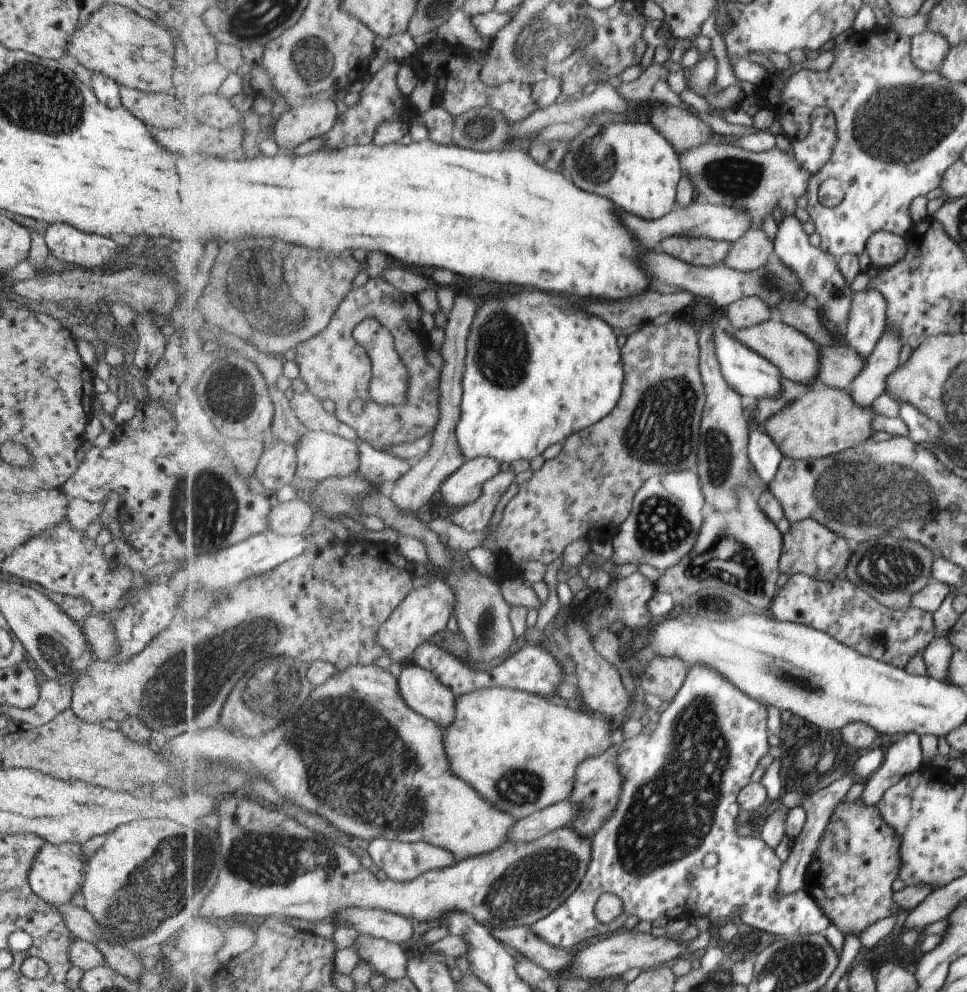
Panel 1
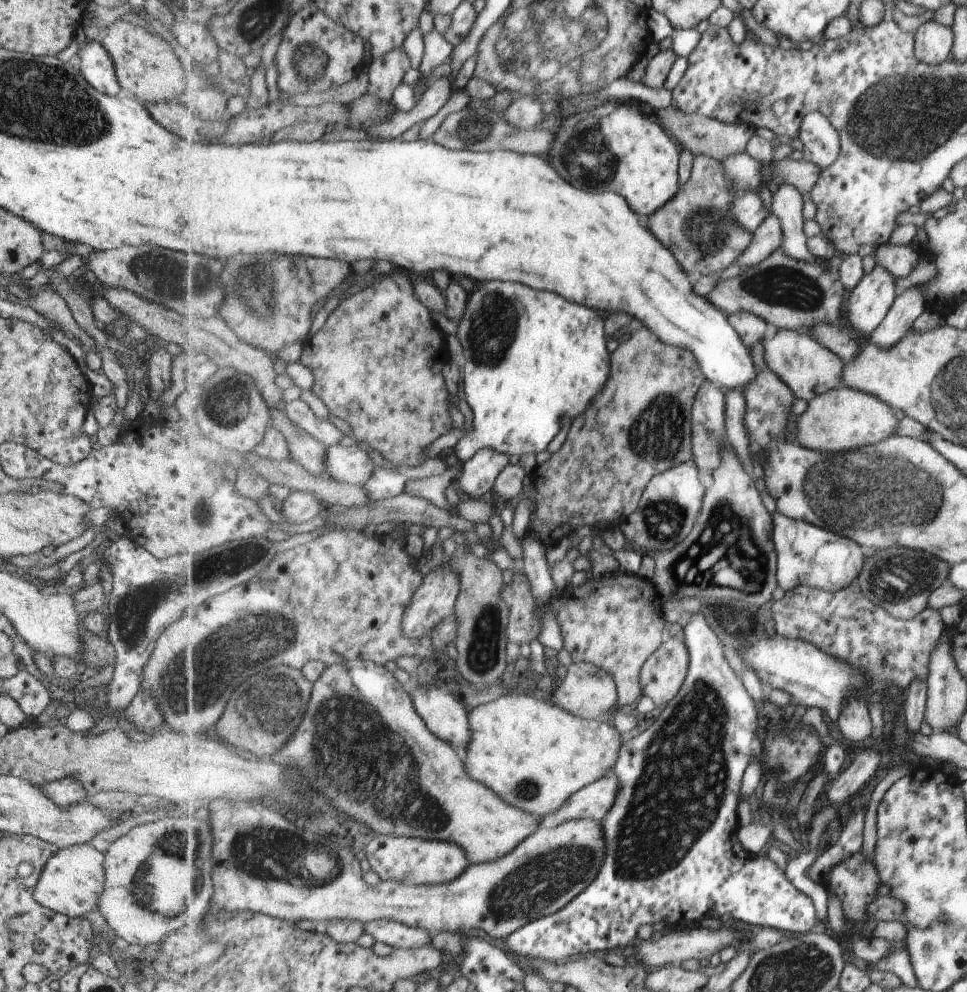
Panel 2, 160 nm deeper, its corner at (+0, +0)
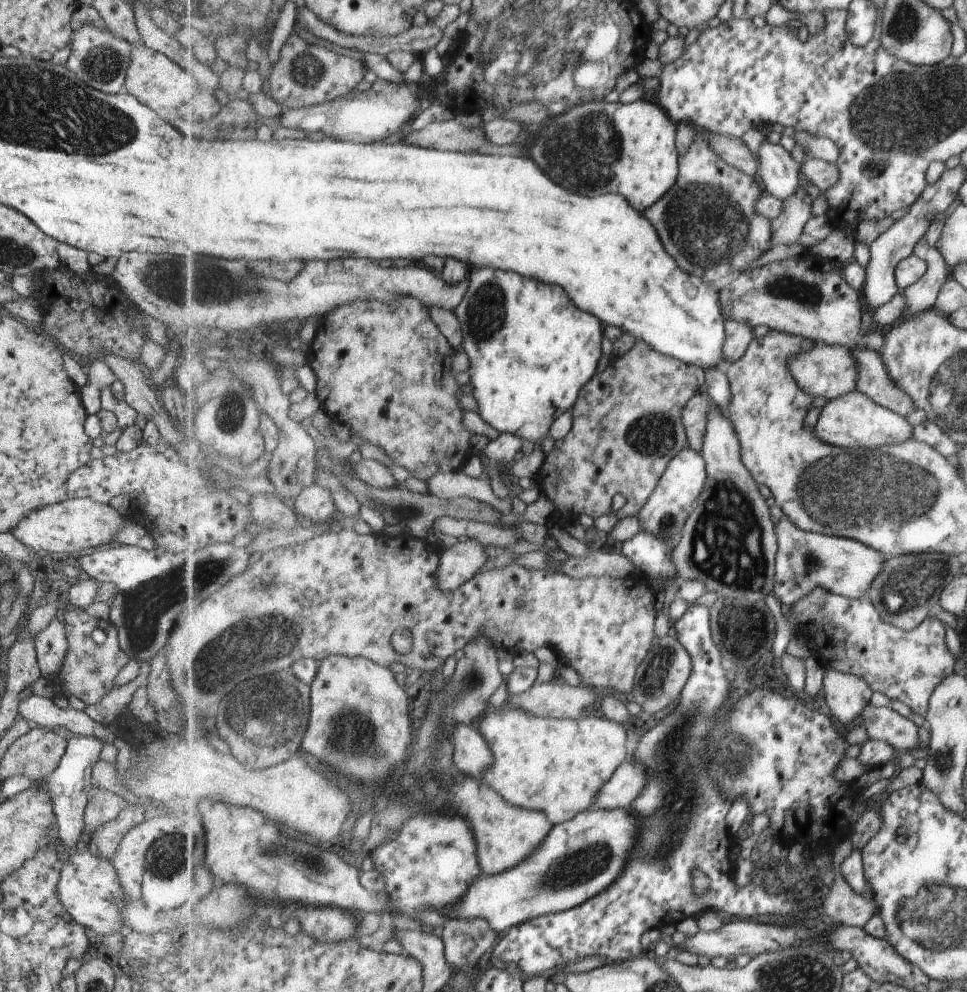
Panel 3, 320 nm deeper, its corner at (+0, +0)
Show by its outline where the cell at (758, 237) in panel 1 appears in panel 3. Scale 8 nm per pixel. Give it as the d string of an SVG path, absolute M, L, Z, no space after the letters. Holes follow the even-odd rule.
M799 187L793 196L784 200L784 211L774 222L773 242L793 244L803 234L805 224L814 216L814 199L805 188Z

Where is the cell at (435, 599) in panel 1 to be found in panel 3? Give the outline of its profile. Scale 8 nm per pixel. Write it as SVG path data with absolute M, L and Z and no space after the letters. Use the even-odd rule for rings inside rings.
M477 538L457 542L441 550L441 564L438 570L438 585L446 591L463 586L477 576L487 562L487 552Z

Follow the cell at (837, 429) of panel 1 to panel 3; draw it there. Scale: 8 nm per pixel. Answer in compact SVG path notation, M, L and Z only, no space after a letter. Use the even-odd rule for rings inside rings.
M857 390L828 402L821 408L821 414L815 425L816 435L822 441L849 449L874 449L883 445L896 445L907 441L912 436L913 429L904 415L882 407L873 402L868 395L861 394L861 391Z

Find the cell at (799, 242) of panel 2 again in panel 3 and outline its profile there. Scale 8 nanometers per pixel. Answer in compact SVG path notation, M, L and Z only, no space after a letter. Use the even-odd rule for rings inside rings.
M765 139L758 152L760 159L759 179L763 183L766 192L771 193L780 199L788 199L796 193L799 188L799 172L802 166L799 166L799 161L795 160L793 152L788 152L783 148L782 143L771 144L769 140Z

